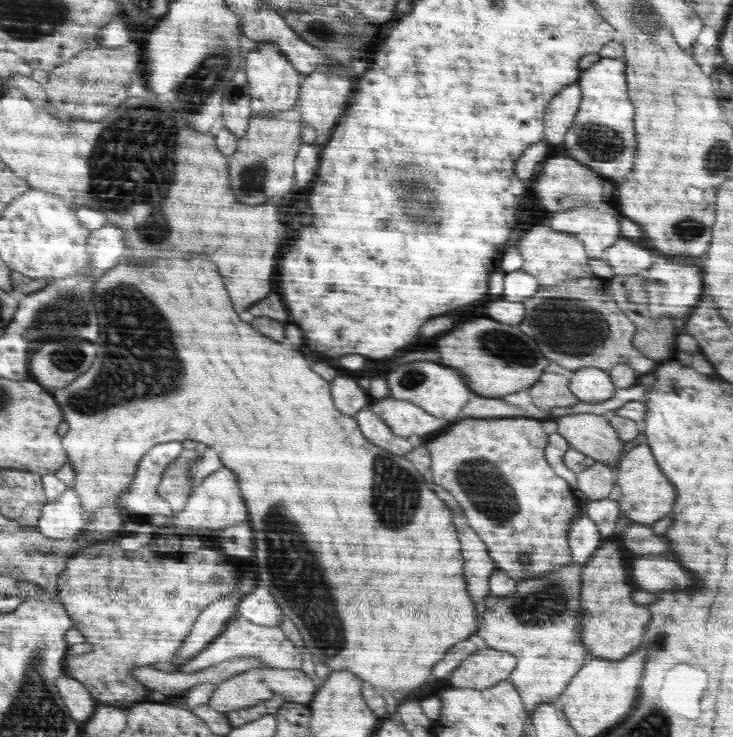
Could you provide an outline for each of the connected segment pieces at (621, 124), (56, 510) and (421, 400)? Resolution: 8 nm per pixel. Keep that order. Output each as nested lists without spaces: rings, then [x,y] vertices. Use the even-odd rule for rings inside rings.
[[[600,58],[579,75],[581,104],[565,134],[564,146],[574,160],[596,168],[618,182],[628,180],[634,162],[634,108],[627,88],[627,63],[623,59]]]
[[[67,487],[64,496],[44,507],[38,527],[55,540],[73,539],[87,526],[88,517],[90,514],[84,510],[80,496]]]
[[[438,361],[404,362],[402,366],[398,366],[388,373],[388,378],[386,378],[388,390],[390,390],[390,397],[394,400],[408,400],[410,404],[419,405],[432,416],[452,420],[452,418],[456,418],[458,412],[462,412],[462,408],[468,402],[468,396],[470,396],[470,390],[466,386],[468,382],[458,370],[436,364],[436,362]]]

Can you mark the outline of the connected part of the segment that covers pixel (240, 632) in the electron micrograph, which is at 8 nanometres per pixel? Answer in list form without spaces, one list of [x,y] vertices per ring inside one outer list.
[[[235,615],[227,621],[223,631],[216,639],[209,642],[198,655],[190,658],[186,664],[180,665],[180,671],[188,674],[203,671],[206,668],[215,667],[217,664],[242,658],[242,656],[252,656],[260,664],[266,664],[266,667],[270,668],[302,669],[302,660],[300,660],[300,654],[296,652],[294,645],[290,639],[286,638],[279,626],[259,625],[242,616]]]

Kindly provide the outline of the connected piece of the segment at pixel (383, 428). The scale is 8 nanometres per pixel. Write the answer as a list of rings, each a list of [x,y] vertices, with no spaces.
[[[372,402],[364,404],[354,417],[359,423],[359,428],[363,431],[363,436],[371,444],[378,445],[379,448],[388,452],[404,457],[404,454],[422,446],[420,442],[415,440],[410,442],[406,438],[395,436],[396,434],[392,432],[390,426],[372,410]]]

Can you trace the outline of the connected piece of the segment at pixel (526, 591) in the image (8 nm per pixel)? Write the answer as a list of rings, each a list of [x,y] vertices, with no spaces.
[[[570,562],[540,578],[532,576],[516,581],[518,588],[510,596],[496,598],[488,593],[484,598],[484,622],[476,634],[489,648],[512,652],[518,658],[518,666],[511,672],[510,681],[522,694],[529,717],[540,704],[557,700],[592,657],[580,640],[583,638],[580,630],[583,630],[584,610],[578,606],[583,602],[583,568],[583,564]]]

